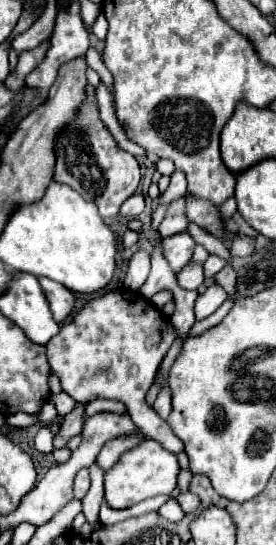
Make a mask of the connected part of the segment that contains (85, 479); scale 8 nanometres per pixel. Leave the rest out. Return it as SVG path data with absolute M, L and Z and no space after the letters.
M84 468L84 470L80 470L76 474L76 480L74 480L74 496L78 500L82 500L84 494L88 492L88 488L90 488L90 476L88 476L88 470Z

